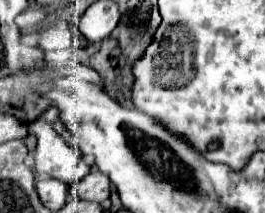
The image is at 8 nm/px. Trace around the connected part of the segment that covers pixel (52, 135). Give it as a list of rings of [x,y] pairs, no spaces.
[[[45,120],[29,124],[29,132],[37,136],[35,174],[57,178],[65,184],[75,184],[89,174],[83,156],[75,152]]]

